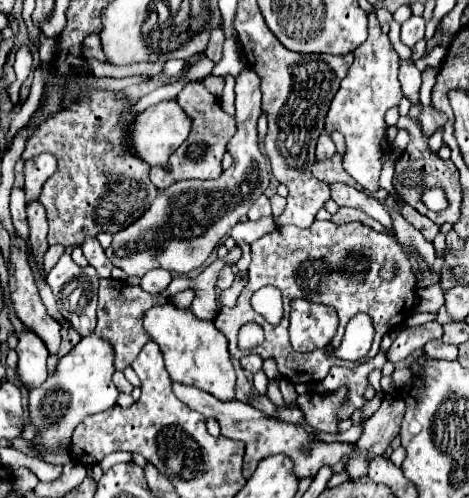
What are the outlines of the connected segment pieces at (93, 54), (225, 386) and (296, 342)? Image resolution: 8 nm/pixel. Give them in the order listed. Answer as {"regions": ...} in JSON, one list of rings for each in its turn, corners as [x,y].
{"regions":[[[[91,34],[85,38],[83,42],[83,56],[85,58],[95,58],[99,62],[107,62],[105,60],[105,52],[101,48],[101,40],[99,40],[99,34]]],[[[173,304],[151,308],[145,314],[145,330],[159,344],[165,356],[165,368],[171,380],[197,386],[219,400],[235,398],[235,370],[227,352],[225,336],[213,326],[213,322],[197,320],[191,310],[179,310]]],[[[293,300],[291,314],[289,314],[289,340],[291,340],[293,350],[305,352],[305,350],[315,350],[315,348],[325,348],[327,340],[335,336],[337,324],[339,320],[333,308],[323,306],[323,304],[313,304],[309,300]]]]}

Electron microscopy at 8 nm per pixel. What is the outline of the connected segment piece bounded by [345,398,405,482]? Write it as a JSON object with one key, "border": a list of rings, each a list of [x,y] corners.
{"border":[[[385,398],[381,408],[365,422],[361,438],[355,442],[357,456],[349,458],[345,462],[345,472],[349,474],[349,480],[359,480],[361,476],[367,476],[369,460],[373,456],[379,456],[387,450],[391,440],[399,434],[399,424],[405,414],[405,404],[401,404],[399,398]]]}

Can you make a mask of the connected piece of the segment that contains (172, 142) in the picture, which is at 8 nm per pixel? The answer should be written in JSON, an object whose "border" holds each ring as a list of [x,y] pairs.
{"border":[[[165,100],[165,102],[159,102],[159,104],[147,108],[145,112],[141,112],[135,118],[133,136],[131,136],[133,146],[131,148],[149,166],[165,166],[167,158],[187,140],[189,132],[191,132],[191,120],[187,118],[185,110],[175,100]]]}

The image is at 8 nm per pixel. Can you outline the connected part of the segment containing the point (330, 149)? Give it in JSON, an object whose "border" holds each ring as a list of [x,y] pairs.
{"border":[[[323,134],[317,142],[317,160],[325,160],[325,158],[331,158],[335,154],[335,144],[331,140],[329,134]]]}

